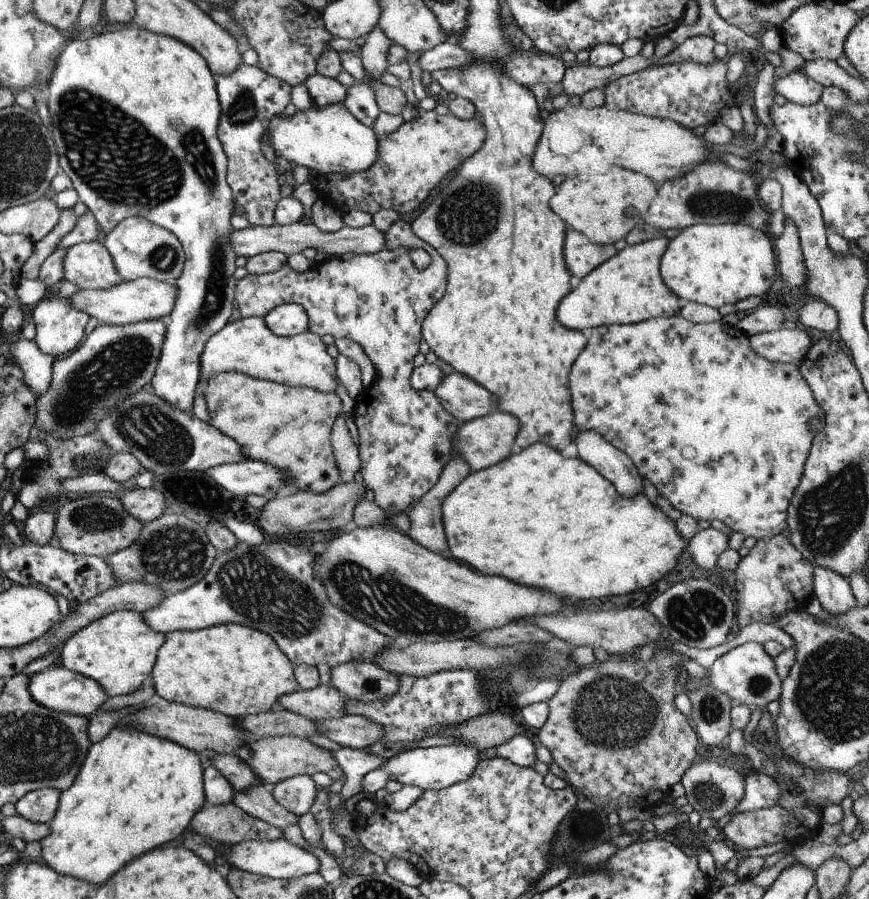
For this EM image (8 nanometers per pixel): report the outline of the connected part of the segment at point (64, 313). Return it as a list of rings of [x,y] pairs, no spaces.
[[[68,297],[42,299],[34,312],[32,320],[36,324],[36,344],[51,357],[64,357],[72,352],[86,337],[84,330],[91,316],[73,307]]]

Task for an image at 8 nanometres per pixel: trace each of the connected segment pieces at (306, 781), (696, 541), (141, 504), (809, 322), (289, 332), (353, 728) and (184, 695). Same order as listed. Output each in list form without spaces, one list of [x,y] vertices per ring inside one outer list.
[[[296,775],[272,786],[273,798],[299,817],[310,810],[318,791],[318,786],[308,775]]]
[[[709,527],[697,532],[686,546],[695,565],[706,570],[714,569],[718,556],[728,548],[729,536]]]
[[[153,486],[147,489],[136,487],[121,496],[121,503],[132,516],[142,523],[149,523],[160,518],[166,510],[166,497]]]
[[[821,299],[812,300],[799,310],[798,324],[804,328],[816,328],[818,332],[834,332],[839,328],[838,313]]]
[[[284,303],[273,308],[264,317],[264,322],[279,337],[291,337],[310,331],[308,313],[298,303]]]
[[[348,714],[342,718],[316,722],[319,724],[321,736],[354,750],[365,749],[384,735],[382,725],[362,715]]]
[[[228,623],[225,625],[216,625],[215,627],[208,627],[207,629],[200,629],[198,631],[174,631],[165,636],[166,642],[159,648],[157,652],[157,659],[151,672],[149,683],[154,692],[157,692],[162,698],[170,701],[171,703],[182,703],[193,707],[202,707],[210,709],[211,711],[218,711],[225,714],[227,717],[234,717],[235,719],[247,717],[250,715],[257,715],[260,713],[267,713],[274,705],[278,704],[279,698],[282,695],[293,693],[300,689],[300,685],[296,680],[294,674],[294,666],[290,659],[280,650],[276,641],[265,632],[247,627]]]

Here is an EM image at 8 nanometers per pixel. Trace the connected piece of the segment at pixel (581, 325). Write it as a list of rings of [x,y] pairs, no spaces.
[[[664,234],[635,245],[627,245],[583,279],[574,282],[574,288],[560,302],[558,322],[566,328],[587,333],[602,325],[636,324],[678,314],[682,299],[668,288],[660,272],[661,256],[668,245],[669,239]]]

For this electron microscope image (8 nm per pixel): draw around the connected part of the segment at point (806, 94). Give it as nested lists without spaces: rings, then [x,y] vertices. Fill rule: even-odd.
[[[798,71],[786,74],[786,76],[774,76],[774,89],[788,101],[797,105],[810,106],[819,102],[824,87],[814,79],[807,77]]]

